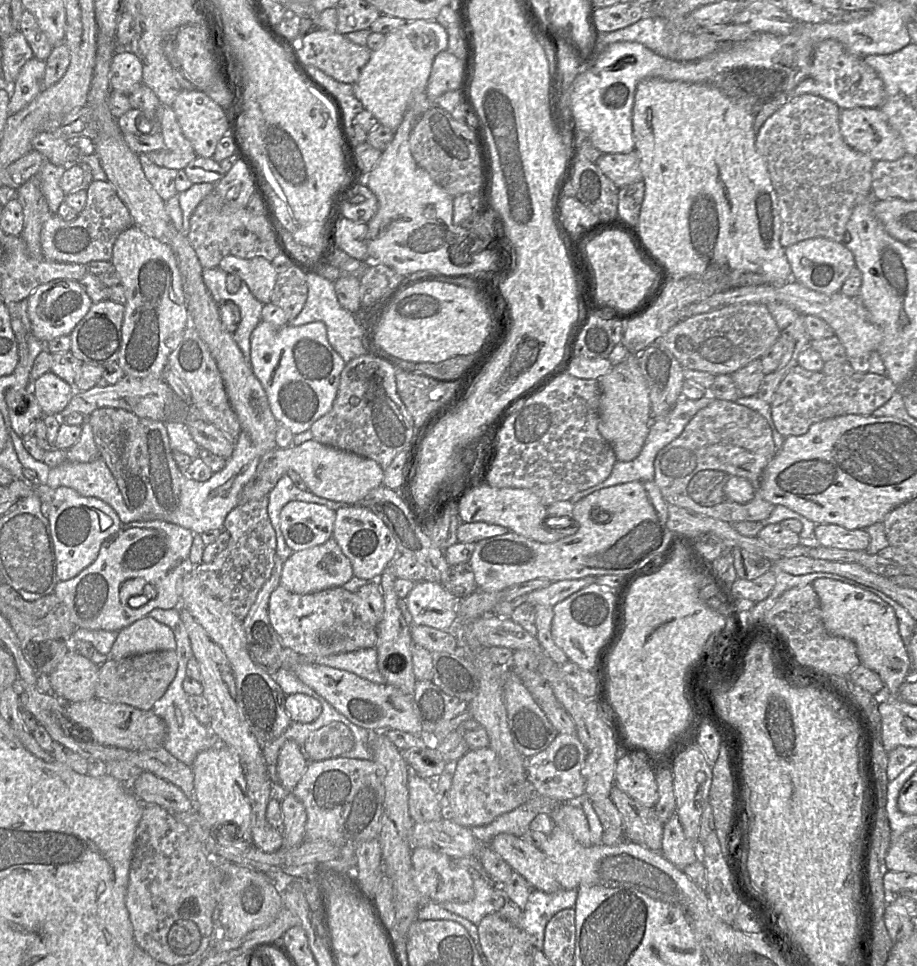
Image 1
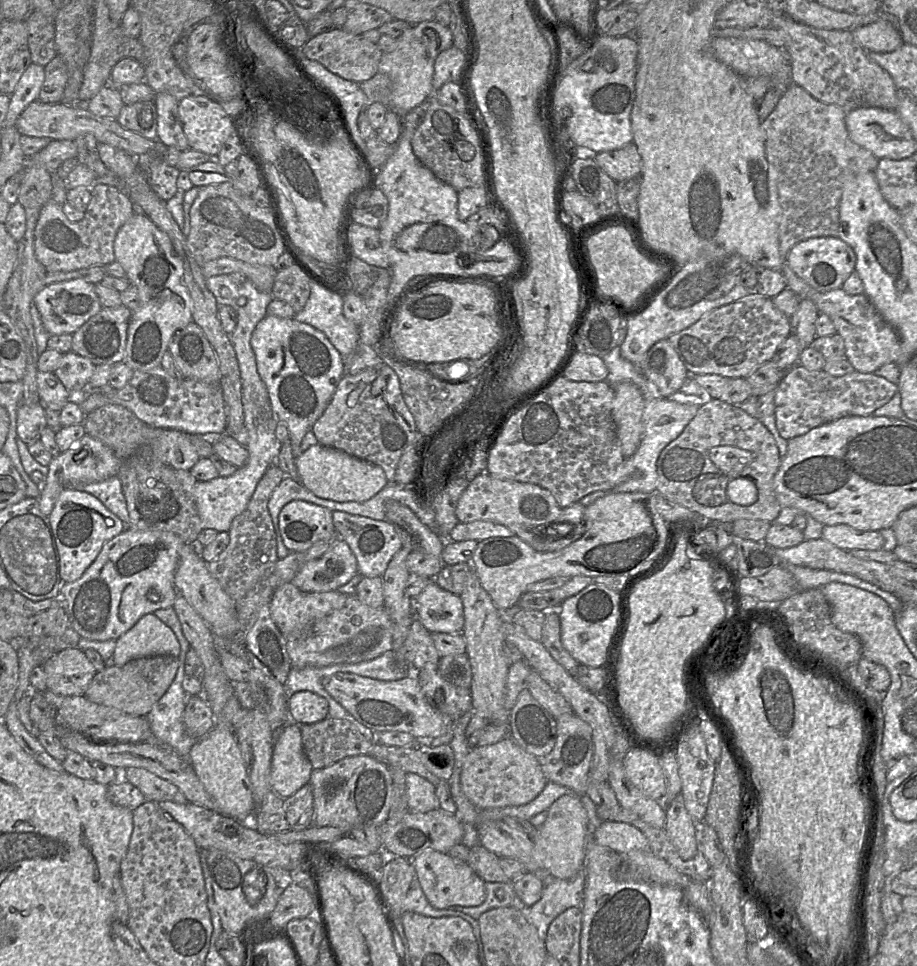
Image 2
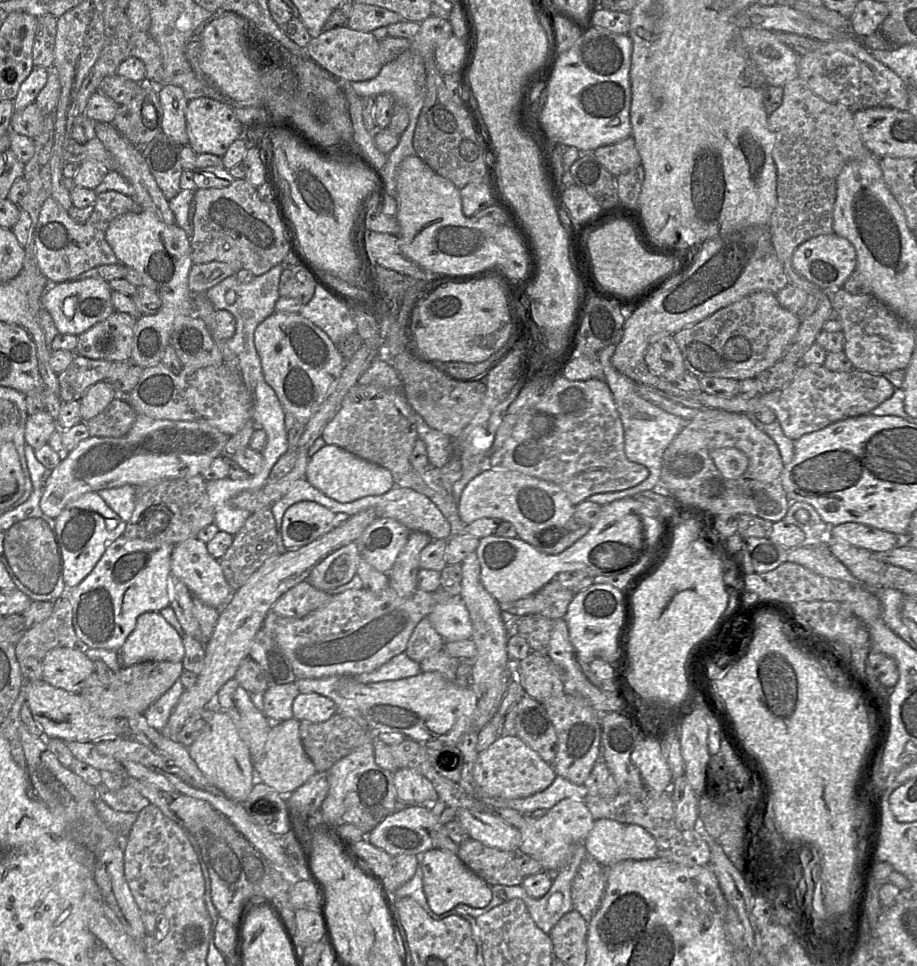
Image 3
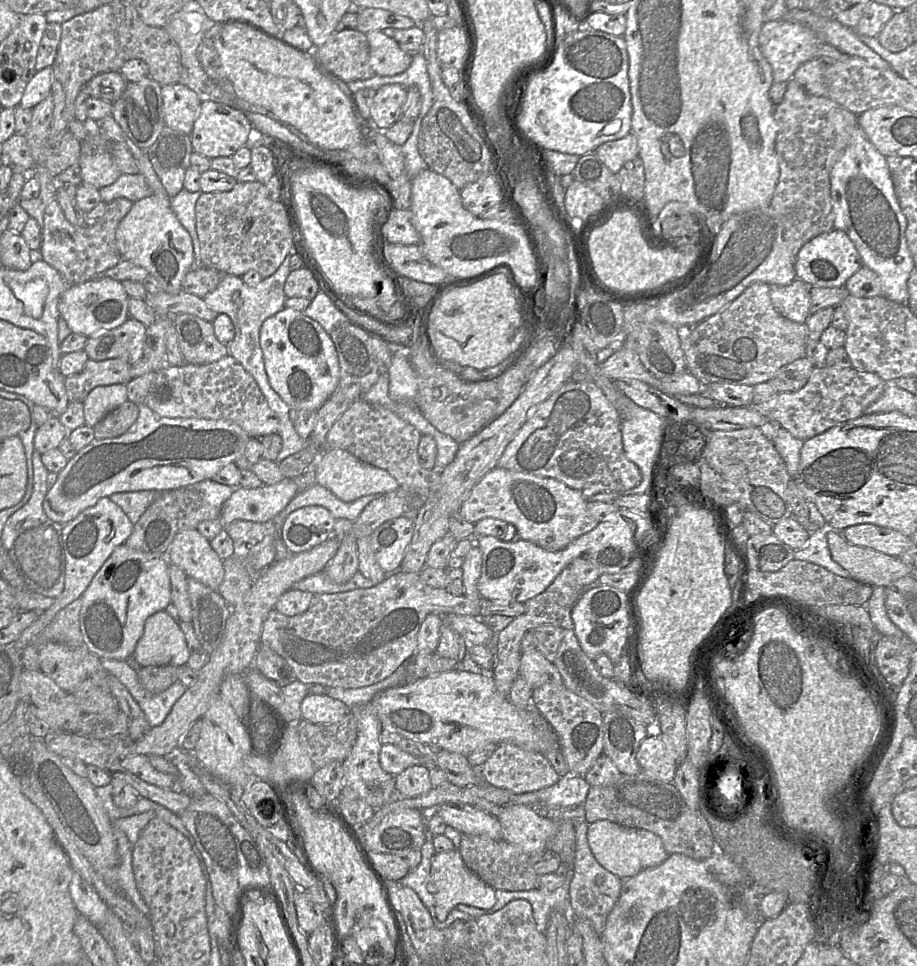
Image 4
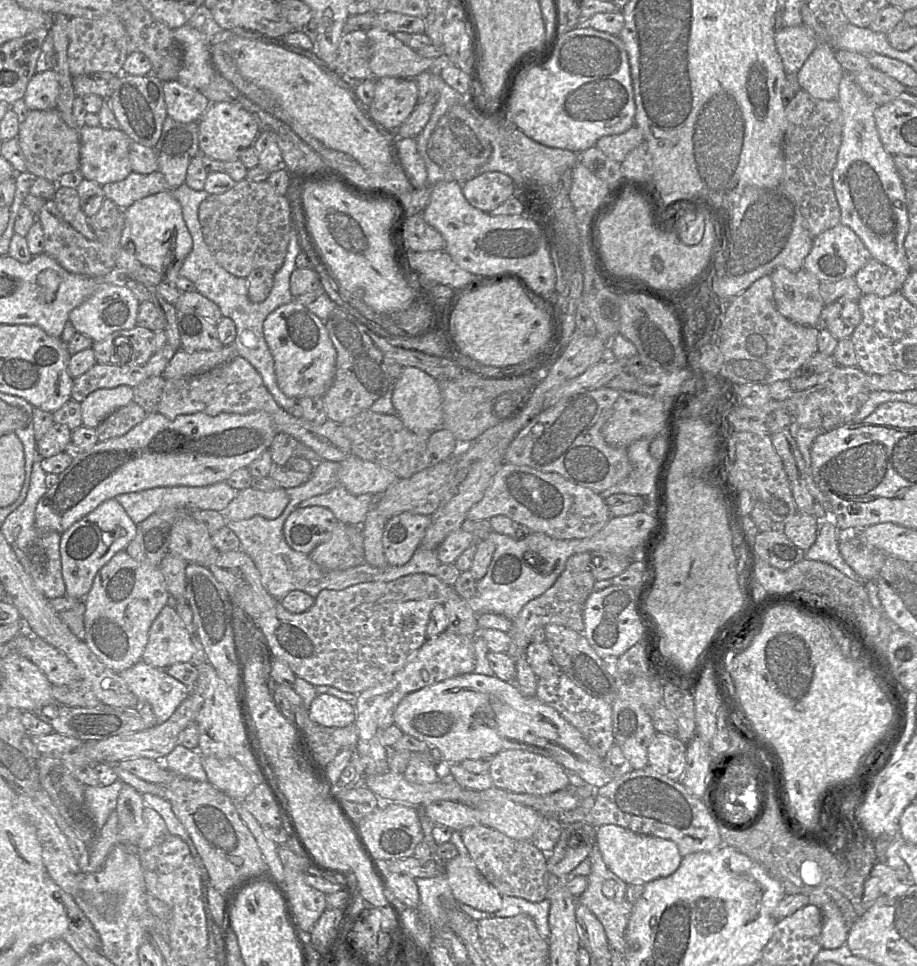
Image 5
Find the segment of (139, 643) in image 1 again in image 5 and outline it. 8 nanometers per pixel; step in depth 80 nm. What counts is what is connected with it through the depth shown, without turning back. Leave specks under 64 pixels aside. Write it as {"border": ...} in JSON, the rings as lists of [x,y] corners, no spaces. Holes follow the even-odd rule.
{"border":[[[166,605],[152,623],[142,655],[143,662],[167,669],[175,663],[190,662],[195,647],[176,608]]]}

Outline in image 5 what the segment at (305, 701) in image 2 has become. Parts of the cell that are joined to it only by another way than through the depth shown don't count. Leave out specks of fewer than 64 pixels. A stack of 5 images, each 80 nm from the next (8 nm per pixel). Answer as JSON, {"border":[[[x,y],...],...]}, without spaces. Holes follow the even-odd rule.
{"border":[[[317,694],[308,708],[308,715],[324,727],[345,727],[355,722],[354,706],[330,694]]]}

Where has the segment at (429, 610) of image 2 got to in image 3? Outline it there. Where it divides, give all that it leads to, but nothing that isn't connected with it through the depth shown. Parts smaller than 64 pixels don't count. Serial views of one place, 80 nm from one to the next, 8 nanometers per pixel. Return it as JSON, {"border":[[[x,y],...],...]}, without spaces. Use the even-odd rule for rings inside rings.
{"border":[[[461,597],[439,601],[427,617],[445,641],[471,639],[472,622]]]}

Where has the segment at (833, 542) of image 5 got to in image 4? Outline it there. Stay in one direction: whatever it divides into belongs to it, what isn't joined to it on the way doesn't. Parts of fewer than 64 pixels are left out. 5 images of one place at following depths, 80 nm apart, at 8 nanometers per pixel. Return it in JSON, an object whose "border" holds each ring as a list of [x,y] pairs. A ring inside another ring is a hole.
{"border":[[[825,523],[823,527],[819,528],[809,537],[803,548],[794,552],[794,559],[811,562],[838,576],[852,579],[849,572],[835,562],[831,556],[827,541],[827,534],[831,530],[834,529]]]}

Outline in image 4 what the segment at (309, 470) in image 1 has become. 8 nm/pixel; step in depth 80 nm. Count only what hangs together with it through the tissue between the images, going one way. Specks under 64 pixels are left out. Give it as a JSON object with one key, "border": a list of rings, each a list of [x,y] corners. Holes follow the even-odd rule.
{"border":[[[324,447],[320,453],[316,465],[316,483],[343,501],[353,501],[370,494],[382,495],[399,488],[398,482],[389,472],[361,461],[345,450]]]}

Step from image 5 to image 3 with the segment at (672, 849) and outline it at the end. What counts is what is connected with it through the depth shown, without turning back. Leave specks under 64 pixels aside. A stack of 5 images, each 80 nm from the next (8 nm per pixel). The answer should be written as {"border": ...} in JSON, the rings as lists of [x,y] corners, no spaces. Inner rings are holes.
{"border":[[[611,819],[594,821],[584,846],[587,854],[603,867],[625,860],[657,858],[656,842],[649,832]]]}

